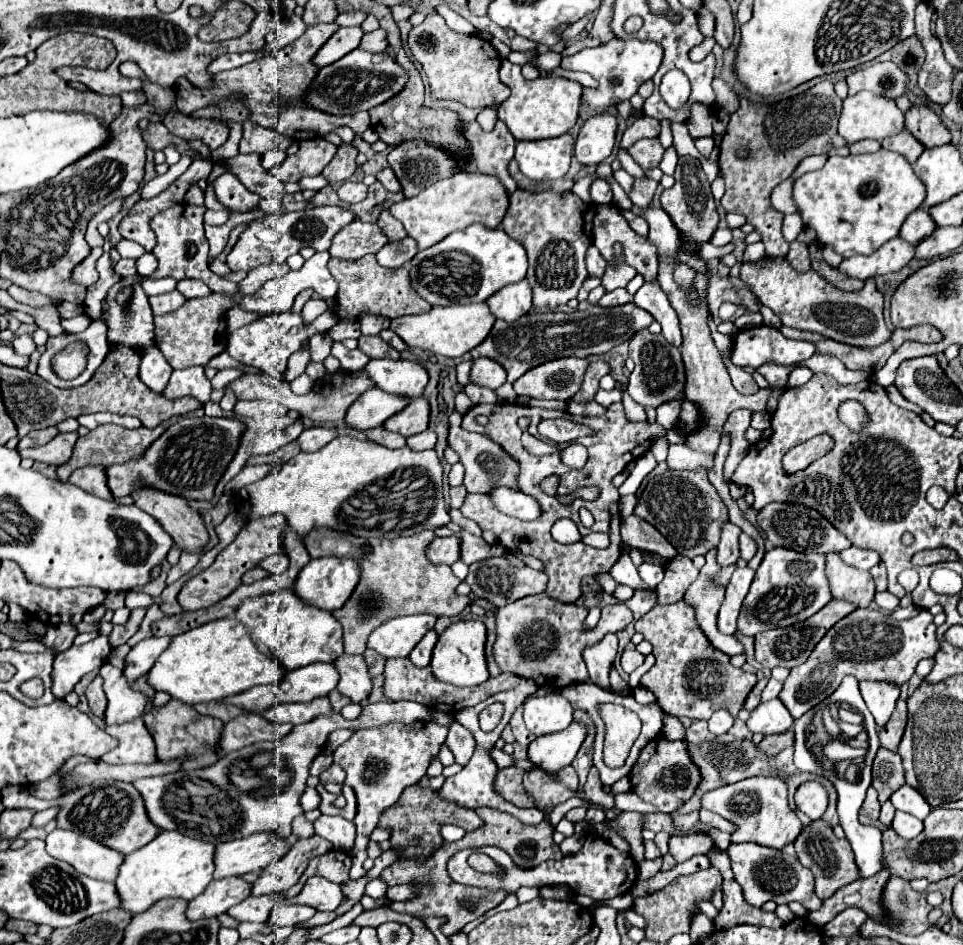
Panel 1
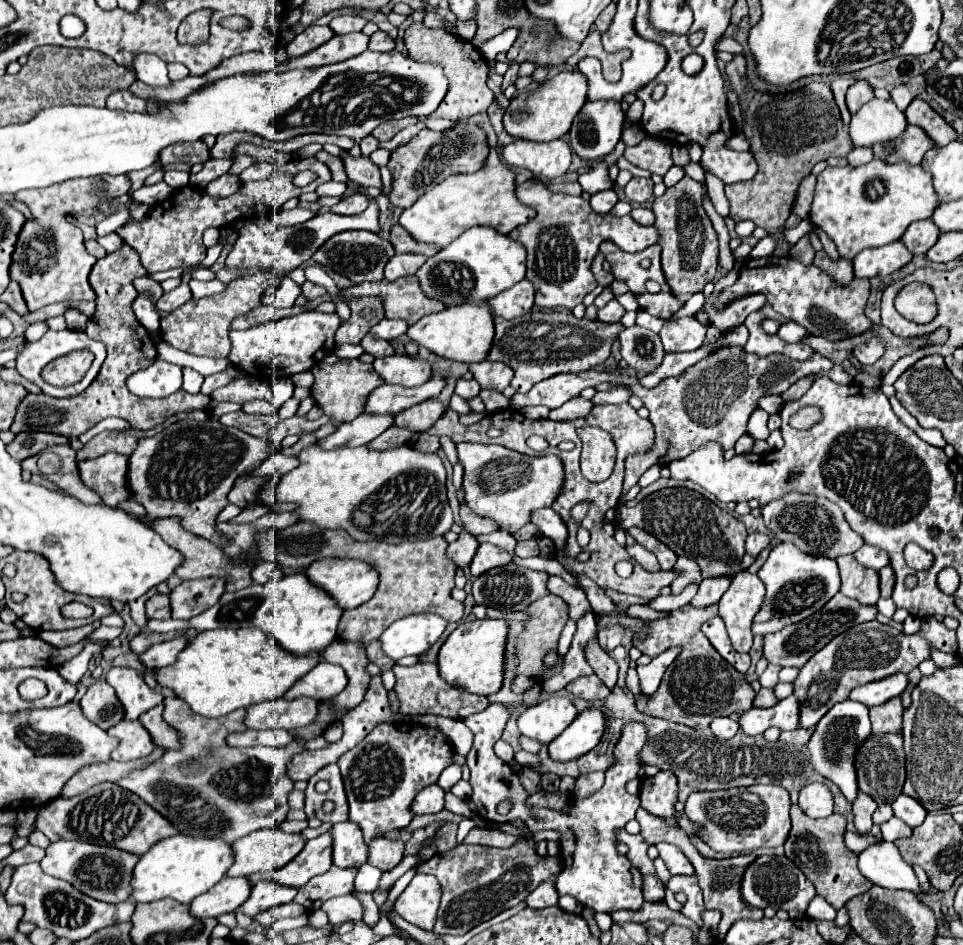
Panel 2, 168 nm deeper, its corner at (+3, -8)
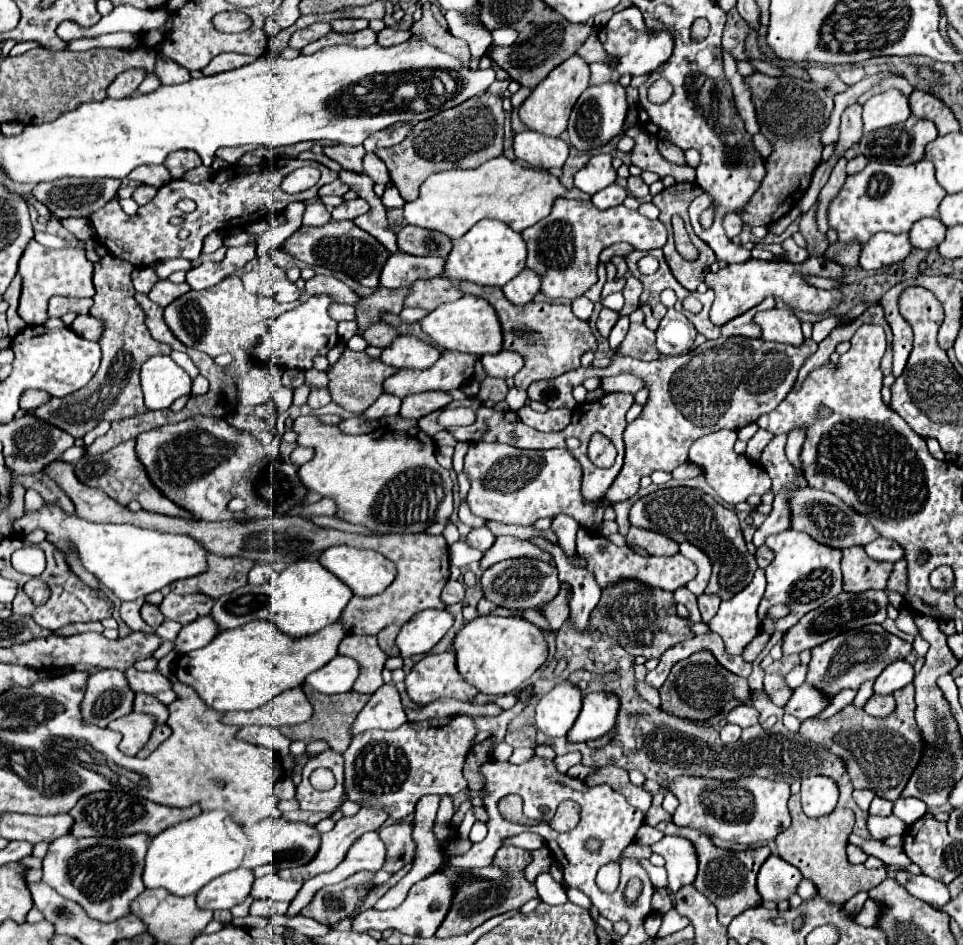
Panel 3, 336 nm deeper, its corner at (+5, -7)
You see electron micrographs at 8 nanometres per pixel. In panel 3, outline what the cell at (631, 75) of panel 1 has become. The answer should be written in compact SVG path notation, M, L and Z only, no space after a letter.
M630 7L630 9L624 9L620 13L614 13L614 17L608 21L608 25L600 29L598 37L600 37L602 45L604 45L606 53L616 55L618 65L610 67L608 63L592 63L590 65L590 71L592 71L590 85L598 85L598 83L606 83L606 81L618 81L624 73L628 73L632 77L652 73L662 63L668 61L668 57L672 55L672 49L674 49L672 33L668 33L668 31L658 31L656 33L656 31L646 29L642 13L636 7Z

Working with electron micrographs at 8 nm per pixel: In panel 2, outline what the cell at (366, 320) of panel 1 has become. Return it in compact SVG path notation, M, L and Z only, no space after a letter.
M383 319L376 326L372 326L368 330L368 334L370 336L376 336L376 338L380 336L384 340L394 340L394 338L402 336L406 332L406 328L408 328L408 324L404 324L402 320Z

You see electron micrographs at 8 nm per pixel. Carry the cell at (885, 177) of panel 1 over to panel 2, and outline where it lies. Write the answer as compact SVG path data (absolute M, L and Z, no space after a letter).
M880 158L852 168L826 168L818 174L814 200L810 208L810 222L826 232L836 244L840 258L852 260L866 248L878 248L902 238L908 224L926 220L938 206L932 178L922 166L888 164Z

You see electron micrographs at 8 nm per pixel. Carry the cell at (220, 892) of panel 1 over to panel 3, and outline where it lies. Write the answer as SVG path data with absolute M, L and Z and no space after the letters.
M238 867L238 871L230 871L230 875L220 875L214 883L208 883L198 891L196 901L202 909L232 909L234 905L242 903L252 889L254 875L252 869Z

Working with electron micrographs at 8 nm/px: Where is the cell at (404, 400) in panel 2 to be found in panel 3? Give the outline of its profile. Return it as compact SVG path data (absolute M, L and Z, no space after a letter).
M444 351L440 359L422 371L414 369L402 369L396 371L392 377L386 379L384 391L406 397L422 391L452 391L460 389L460 385L474 375L474 363L478 361L478 355L466 355L458 351Z

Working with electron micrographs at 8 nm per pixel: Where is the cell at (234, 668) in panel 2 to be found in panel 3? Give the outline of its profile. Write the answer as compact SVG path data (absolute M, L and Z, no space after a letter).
M250 621L238 629L218 633L204 649L182 655L176 675L182 683L194 687L208 707L214 707L220 713L252 711L282 691L302 685L312 671L332 661L338 655L338 645L344 637L346 631L340 621L298 639L284 635L270 621Z

